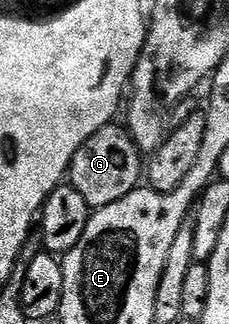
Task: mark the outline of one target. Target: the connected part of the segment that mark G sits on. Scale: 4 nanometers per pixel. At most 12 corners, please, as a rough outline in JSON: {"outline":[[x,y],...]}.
{"outline":[[117,123],[69,164],[90,210],[119,203],[143,181],[143,154]]}

